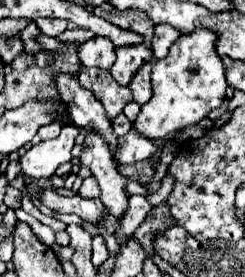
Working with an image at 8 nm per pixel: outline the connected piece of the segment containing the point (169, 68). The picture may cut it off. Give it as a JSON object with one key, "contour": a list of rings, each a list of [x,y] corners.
{"contour":[[[197,28],[191,34],[179,36],[177,42],[171,46],[169,54],[153,64],[153,74],[151,74],[153,96],[145,106],[141,106],[137,122],[133,124],[139,130],[139,134],[151,140],[165,138],[171,132],[197,124],[211,110],[223,104],[227,80],[221,58],[215,52],[215,42],[217,42],[215,32],[207,28]]]}

